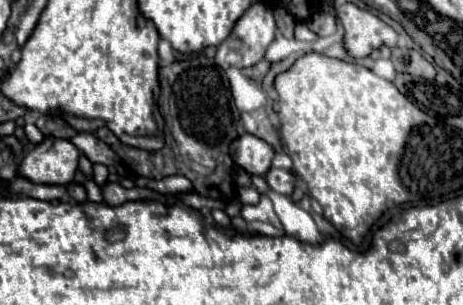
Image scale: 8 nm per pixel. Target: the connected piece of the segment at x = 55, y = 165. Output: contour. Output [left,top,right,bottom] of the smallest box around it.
[20,136,80,186]

